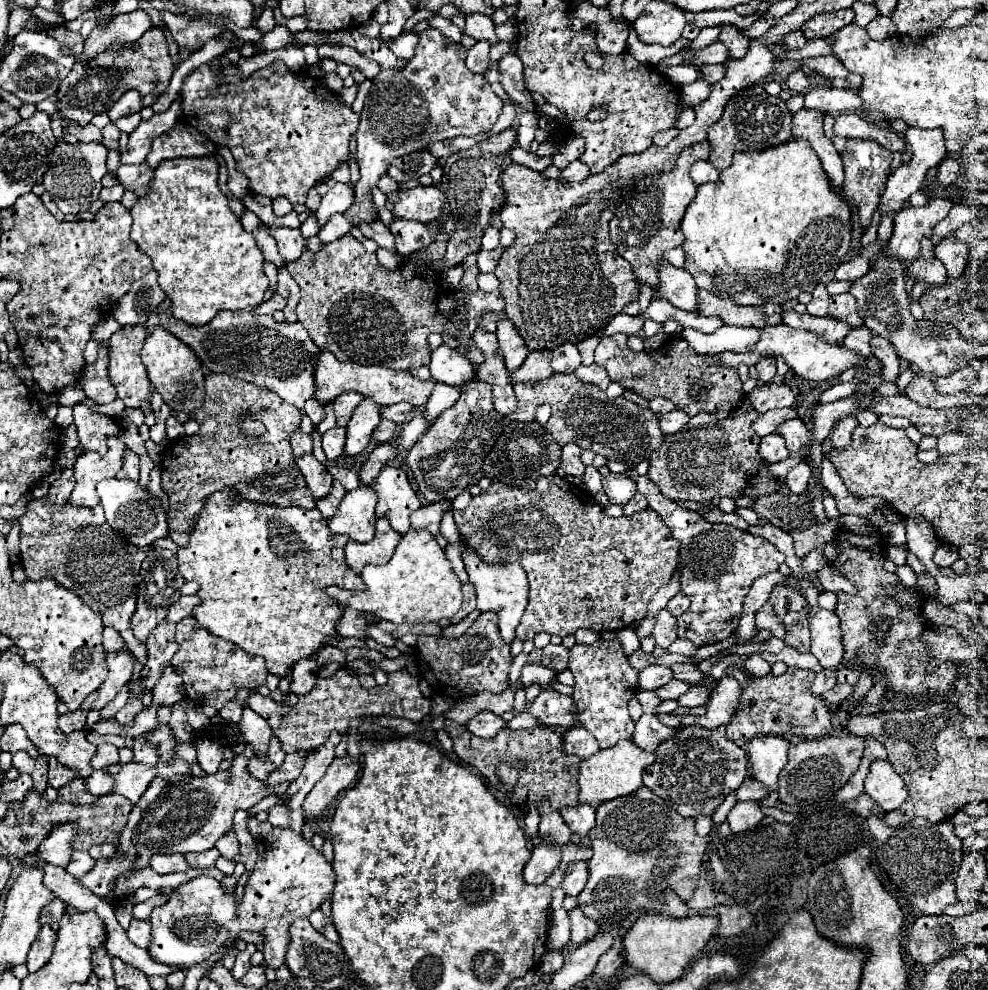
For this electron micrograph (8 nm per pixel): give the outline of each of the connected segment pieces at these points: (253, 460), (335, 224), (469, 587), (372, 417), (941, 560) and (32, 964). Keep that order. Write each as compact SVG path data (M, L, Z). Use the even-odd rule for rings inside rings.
M209 374L205 378L205 392L203 406L193 414L201 426L199 432L171 442L163 452L161 486L169 498L167 524L171 540L177 546L187 546L197 514L203 510L207 498L225 488L233 488L247 502L281 508L315 508L315 498L295 464L289 442L291 434L301 424L299 410L277 398L271 390L253 386L229 374ZM239 418L257 418L265 424L265 432L255 438L245 436Z
M333 214L333 218L329 218L329 222L319 230L319 238L325 244L329 244L329 242L345 236L351 228L353 228L353 224L345 218L345 214Z
M463 584L463 606L461 606L461 610L453 616L453 624L457 624L457 622L461 622L467 614L471 614L475 610L475 586L473 584Z
M365 398L353 412L349 424L347 424L347 444L345 444L345 454L355 456L365 450L365 446L371 440L371 434L375 426L381 420L379 406L371 400Z
M941 544L941 546L935 550L933 562L935 562L939 568L949 568L957 558L959 558L959 554L957 554L957 548L955 548L955 546Z
M47 924L41 926L41 930L29 950L29 956L27 956L27 968L31 974L41 970L51 960L53 950L55 950L55 940L57 940L57 936L51 930L51 926L47 926Z

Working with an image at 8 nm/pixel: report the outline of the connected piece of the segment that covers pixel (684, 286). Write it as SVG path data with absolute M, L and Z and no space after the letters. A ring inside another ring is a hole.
M659 260L657 264L657 296L673 304L675 308L693 312L697 306L697 286L693 282L693 276L685 272L683 268L671 266L667 260Z

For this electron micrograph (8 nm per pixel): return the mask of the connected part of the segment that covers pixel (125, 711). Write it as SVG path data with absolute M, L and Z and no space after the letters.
M139 680L139 682L129 682L129 686L131 686L131 700L117 712L117 716L115 716L115 720L121 724L121 726L131 726L131 722L135 720L135 716L143 710L143 704L135 698L135 688L141 688L141 690L145 690L143 688L143 680Z

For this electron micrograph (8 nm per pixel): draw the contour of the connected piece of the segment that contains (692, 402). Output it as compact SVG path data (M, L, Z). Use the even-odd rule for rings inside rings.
M625 334L605 336L595 350L595 364L603 366L609 378L619 382L623 388L637 392L645 400L655 396L667 398L689 416L695 416L701 410L709 410L713 414L731 414L745 398L737 368L725 368L711 358L699 356L681 336L669 336L661 348L651 352L633 352L627 346Z

